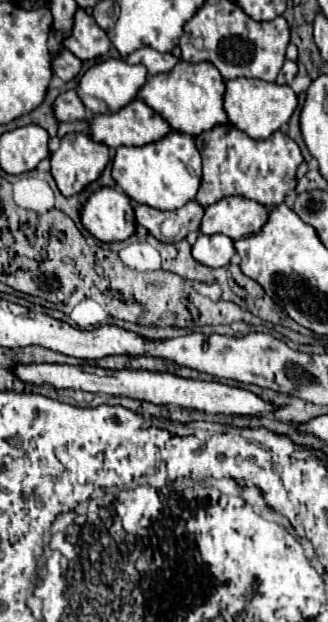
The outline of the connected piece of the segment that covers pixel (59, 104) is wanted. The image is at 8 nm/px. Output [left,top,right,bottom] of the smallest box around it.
[55,91,87,121]

